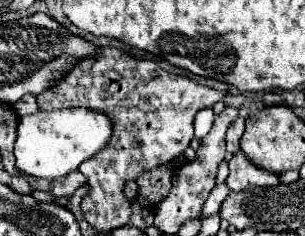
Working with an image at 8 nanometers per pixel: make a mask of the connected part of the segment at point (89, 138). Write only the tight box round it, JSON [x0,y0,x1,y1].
[16,108,112,178]

